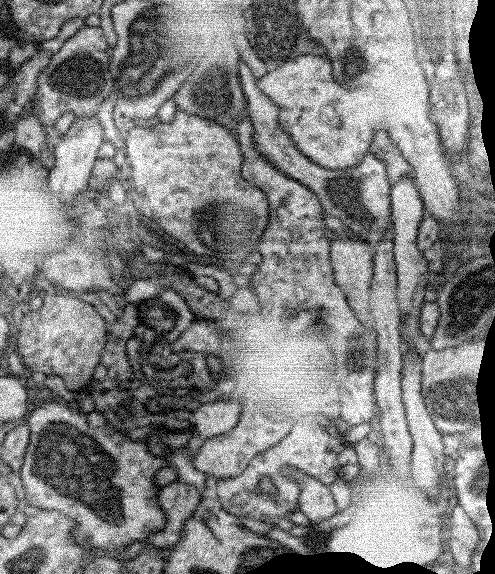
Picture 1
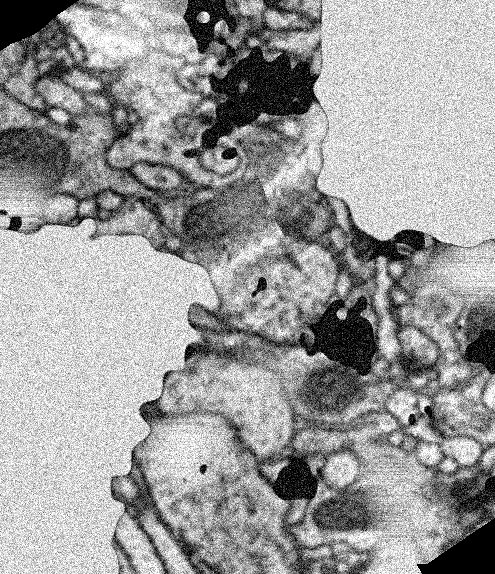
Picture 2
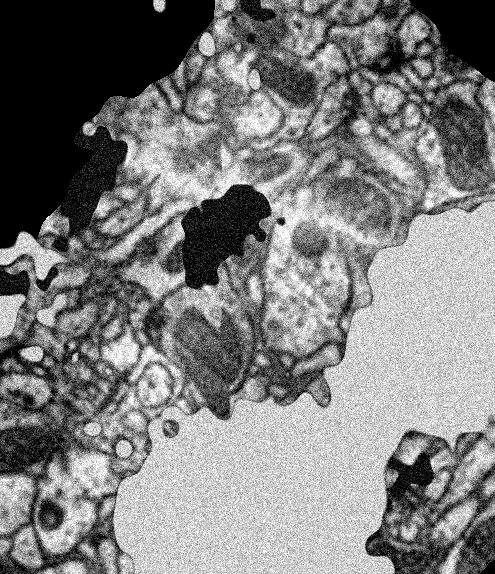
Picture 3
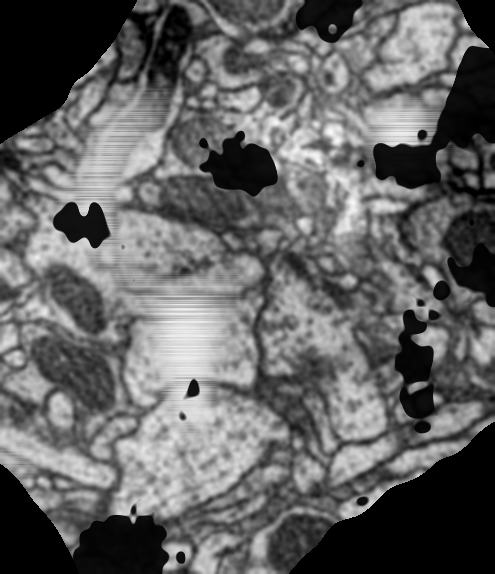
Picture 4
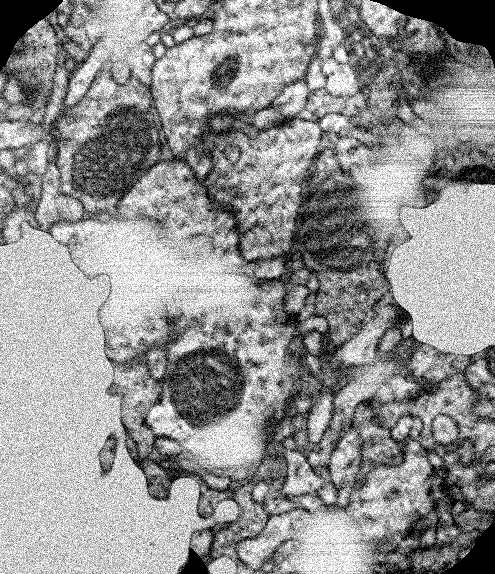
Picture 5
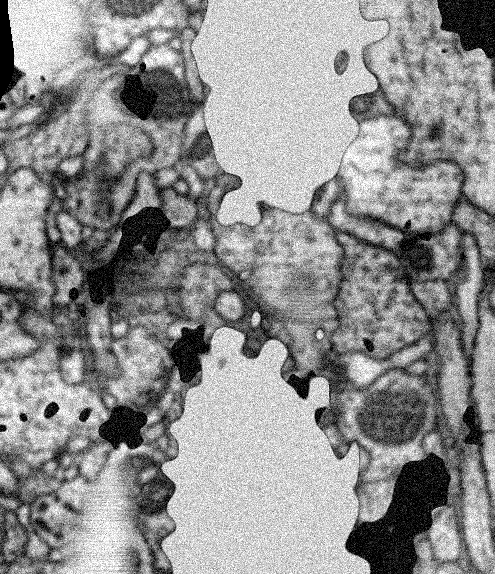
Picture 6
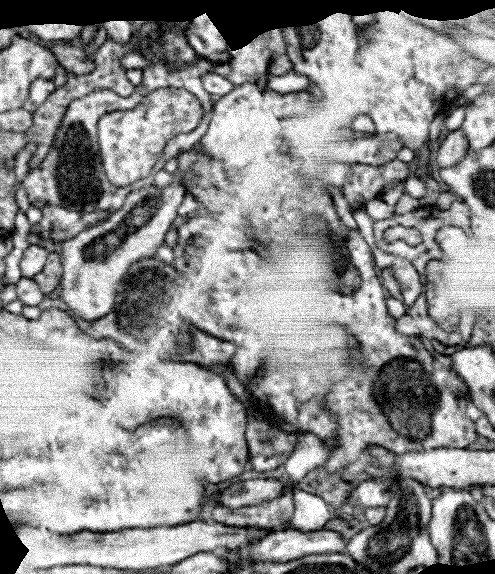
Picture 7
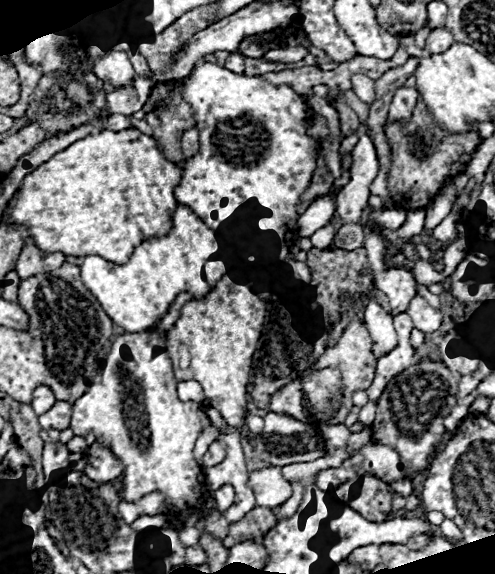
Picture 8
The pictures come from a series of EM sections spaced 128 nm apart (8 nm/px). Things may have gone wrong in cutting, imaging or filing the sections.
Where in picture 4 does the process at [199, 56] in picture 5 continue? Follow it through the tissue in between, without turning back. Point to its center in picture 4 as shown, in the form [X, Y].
[94, 303]

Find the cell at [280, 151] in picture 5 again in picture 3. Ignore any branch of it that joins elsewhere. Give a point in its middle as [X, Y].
[306, 280]

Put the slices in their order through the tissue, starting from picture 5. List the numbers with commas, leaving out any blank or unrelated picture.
5, 8, 4, 2, 3, 7, 6, 1

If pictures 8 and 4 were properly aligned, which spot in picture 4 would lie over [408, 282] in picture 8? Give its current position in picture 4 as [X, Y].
[358, 171]

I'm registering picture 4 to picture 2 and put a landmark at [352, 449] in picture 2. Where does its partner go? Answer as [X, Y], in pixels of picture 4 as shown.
[61, 370]

